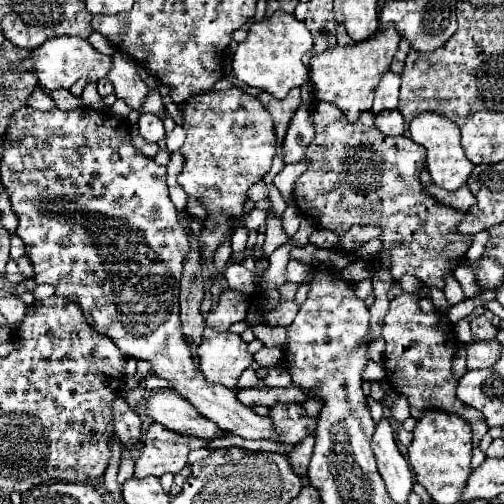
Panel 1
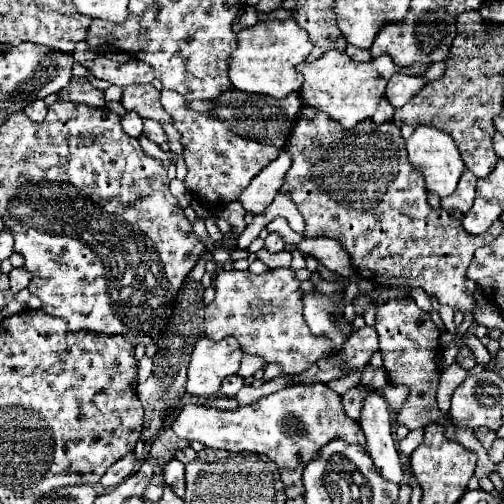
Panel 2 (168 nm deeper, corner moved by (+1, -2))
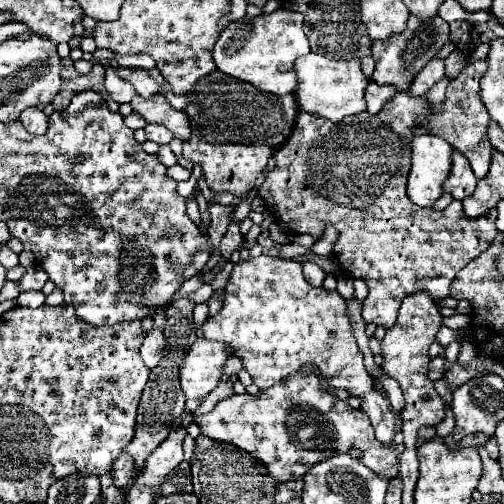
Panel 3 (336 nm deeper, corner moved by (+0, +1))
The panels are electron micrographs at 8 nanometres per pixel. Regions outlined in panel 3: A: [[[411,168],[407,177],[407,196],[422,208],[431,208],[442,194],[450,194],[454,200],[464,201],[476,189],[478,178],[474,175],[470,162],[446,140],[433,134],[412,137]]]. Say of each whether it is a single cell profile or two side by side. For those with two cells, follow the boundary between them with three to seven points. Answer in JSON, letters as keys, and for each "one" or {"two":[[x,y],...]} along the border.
{"A":{"two":[[455,149],[451,155],[452,164],[449,175],[442,186],[443,192]]}}

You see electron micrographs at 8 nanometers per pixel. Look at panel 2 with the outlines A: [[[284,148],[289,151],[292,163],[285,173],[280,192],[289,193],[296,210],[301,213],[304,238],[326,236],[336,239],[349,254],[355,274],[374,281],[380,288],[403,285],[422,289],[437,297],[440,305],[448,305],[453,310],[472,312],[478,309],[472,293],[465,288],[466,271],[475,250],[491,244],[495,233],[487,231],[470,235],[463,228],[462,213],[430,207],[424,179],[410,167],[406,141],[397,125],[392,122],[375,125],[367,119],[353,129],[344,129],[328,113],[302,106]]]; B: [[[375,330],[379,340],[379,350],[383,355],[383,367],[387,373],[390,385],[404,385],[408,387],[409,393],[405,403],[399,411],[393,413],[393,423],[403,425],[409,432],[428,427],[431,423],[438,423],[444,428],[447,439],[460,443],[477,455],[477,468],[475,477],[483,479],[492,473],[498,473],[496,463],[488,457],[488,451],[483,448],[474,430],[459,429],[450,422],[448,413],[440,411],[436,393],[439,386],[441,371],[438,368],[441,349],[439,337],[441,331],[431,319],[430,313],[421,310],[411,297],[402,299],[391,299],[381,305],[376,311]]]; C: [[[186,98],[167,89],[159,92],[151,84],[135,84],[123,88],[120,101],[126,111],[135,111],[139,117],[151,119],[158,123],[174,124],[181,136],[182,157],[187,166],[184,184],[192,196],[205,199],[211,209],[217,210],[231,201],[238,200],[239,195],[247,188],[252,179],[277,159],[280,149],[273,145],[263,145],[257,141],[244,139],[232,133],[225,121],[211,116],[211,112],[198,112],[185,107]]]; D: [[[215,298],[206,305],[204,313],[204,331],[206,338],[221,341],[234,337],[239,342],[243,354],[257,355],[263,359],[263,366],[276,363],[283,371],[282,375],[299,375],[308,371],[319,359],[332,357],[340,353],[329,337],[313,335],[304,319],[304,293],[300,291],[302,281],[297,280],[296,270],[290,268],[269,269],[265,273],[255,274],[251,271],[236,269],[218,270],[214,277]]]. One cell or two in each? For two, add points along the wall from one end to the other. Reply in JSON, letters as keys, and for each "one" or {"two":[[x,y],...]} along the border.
{"A":"one","B":"one","C":{"two":[[160,92],[161,106],[172,117],[174,123]]},"D":"one"}

